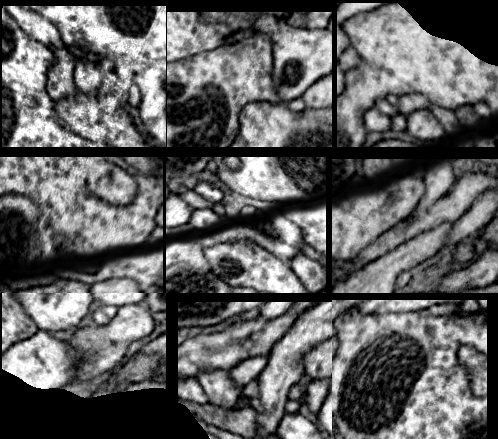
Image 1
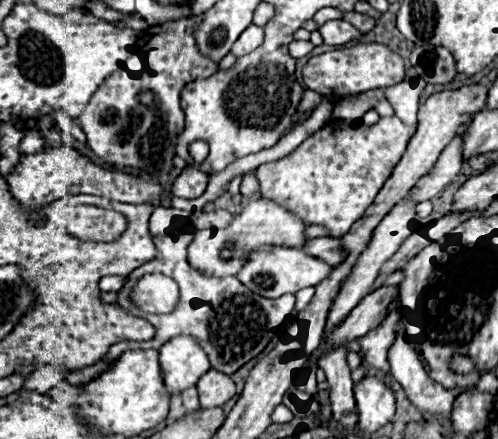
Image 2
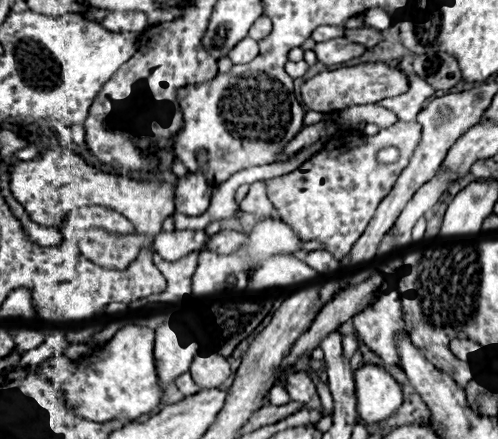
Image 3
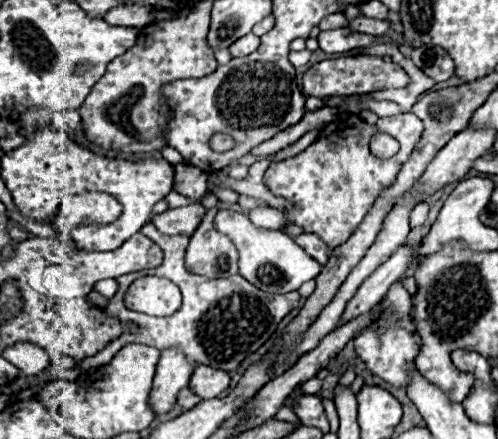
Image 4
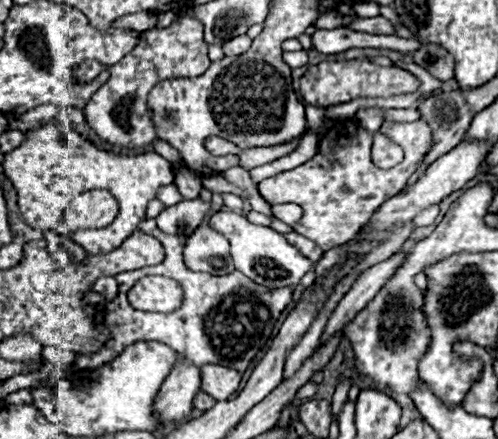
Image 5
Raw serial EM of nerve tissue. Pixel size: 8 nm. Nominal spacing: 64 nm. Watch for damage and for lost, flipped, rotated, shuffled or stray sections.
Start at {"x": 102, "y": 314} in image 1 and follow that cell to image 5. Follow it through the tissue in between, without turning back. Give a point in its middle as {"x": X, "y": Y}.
{"x": 203, "y": 403}

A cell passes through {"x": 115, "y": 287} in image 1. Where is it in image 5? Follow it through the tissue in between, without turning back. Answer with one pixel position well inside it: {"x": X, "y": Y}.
{"x": 174, "y": 405}

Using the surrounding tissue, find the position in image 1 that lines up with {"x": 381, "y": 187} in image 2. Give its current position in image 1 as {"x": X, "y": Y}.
{"x": 375, "y": 236}

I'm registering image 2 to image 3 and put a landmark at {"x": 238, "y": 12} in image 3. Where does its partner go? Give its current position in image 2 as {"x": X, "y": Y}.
{"x": 240, "y": 6}

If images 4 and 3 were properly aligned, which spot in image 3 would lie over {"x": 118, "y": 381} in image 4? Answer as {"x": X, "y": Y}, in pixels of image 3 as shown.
{"x": 115, "y": 362}

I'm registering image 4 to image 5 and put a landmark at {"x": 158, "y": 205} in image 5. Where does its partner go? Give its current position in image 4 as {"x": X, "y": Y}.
{"x": 159, "y": 208}

